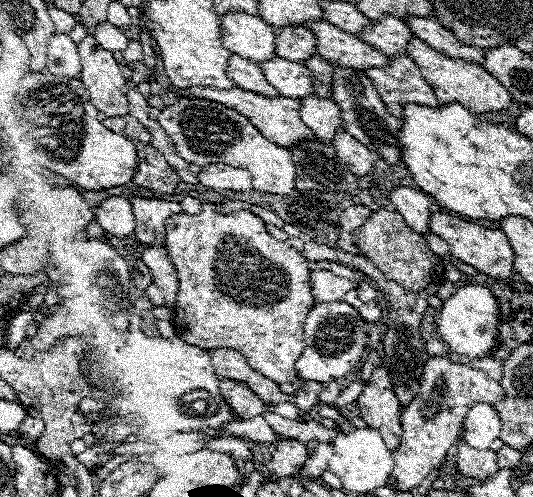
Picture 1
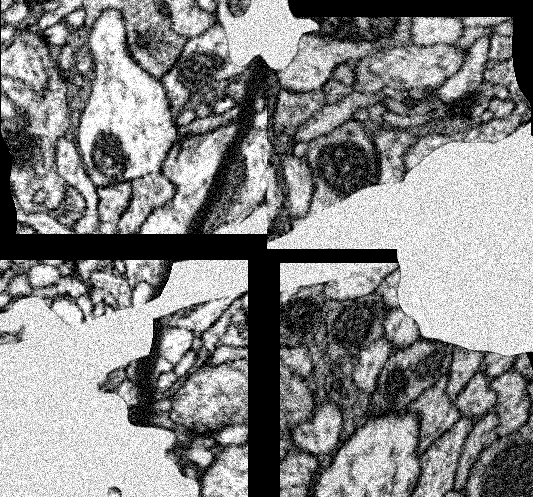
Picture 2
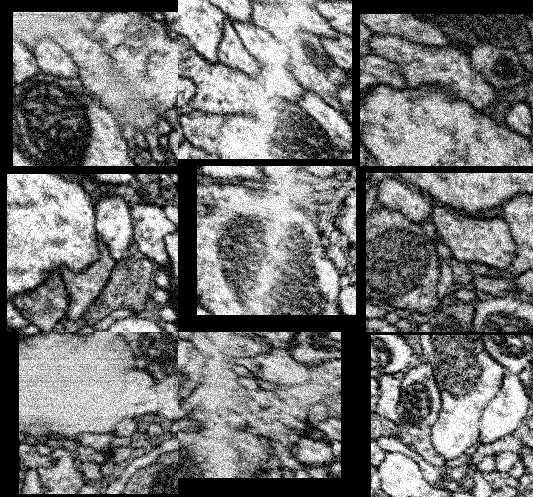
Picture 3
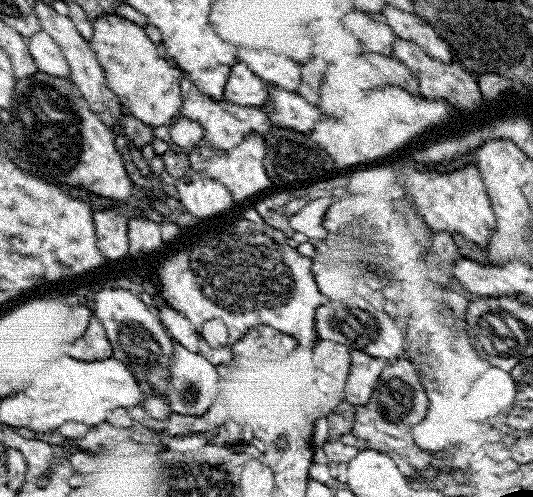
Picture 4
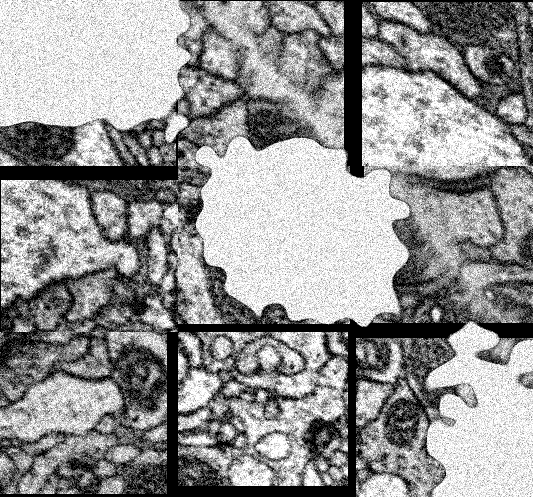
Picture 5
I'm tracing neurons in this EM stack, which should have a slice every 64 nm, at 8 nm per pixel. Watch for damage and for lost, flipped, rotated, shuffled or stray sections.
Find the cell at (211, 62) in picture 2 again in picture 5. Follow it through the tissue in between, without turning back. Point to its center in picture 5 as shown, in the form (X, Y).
(147, 368)

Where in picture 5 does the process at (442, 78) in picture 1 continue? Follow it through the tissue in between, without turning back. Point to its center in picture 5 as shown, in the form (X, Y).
(423, 52)

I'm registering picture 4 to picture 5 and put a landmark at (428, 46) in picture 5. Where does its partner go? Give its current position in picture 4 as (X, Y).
(440, 69)

